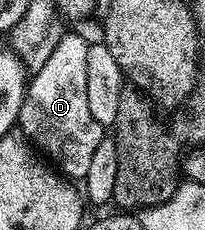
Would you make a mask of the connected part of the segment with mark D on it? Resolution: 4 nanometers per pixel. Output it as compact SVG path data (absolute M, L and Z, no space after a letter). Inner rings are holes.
M64 33L60 43L57 44L57 49L53 49L53 54L49 56L49 61L45 61L45 66L30 76L25 87L17 124L18 130L22 131L32 144L71 181L81 181L85 173L89 173L93 153L97 150L99 142L105 138L105 129L93 117L93 113L89 113L89 97L85 93L85 57L88 46L88 40L83 40L81 36Z

